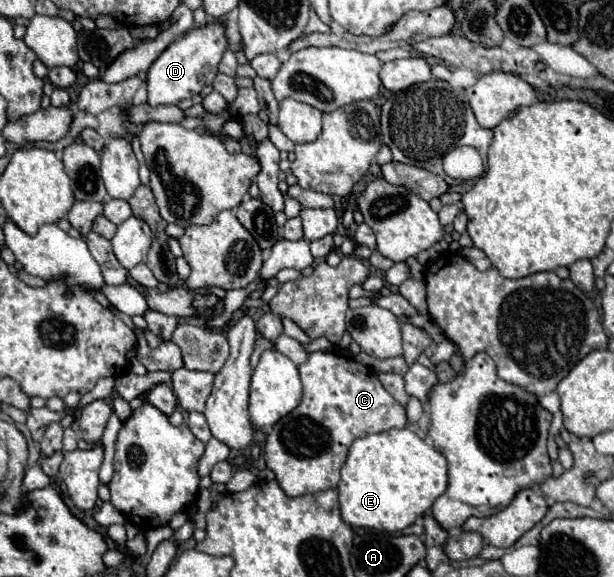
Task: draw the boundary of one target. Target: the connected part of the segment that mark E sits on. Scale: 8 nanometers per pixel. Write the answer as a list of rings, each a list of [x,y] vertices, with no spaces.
[[[408,427],[356,439],[342,467],[338,485],[342,519],[352,527],[402,531],[424,515],[448,487],[448,463]]]

